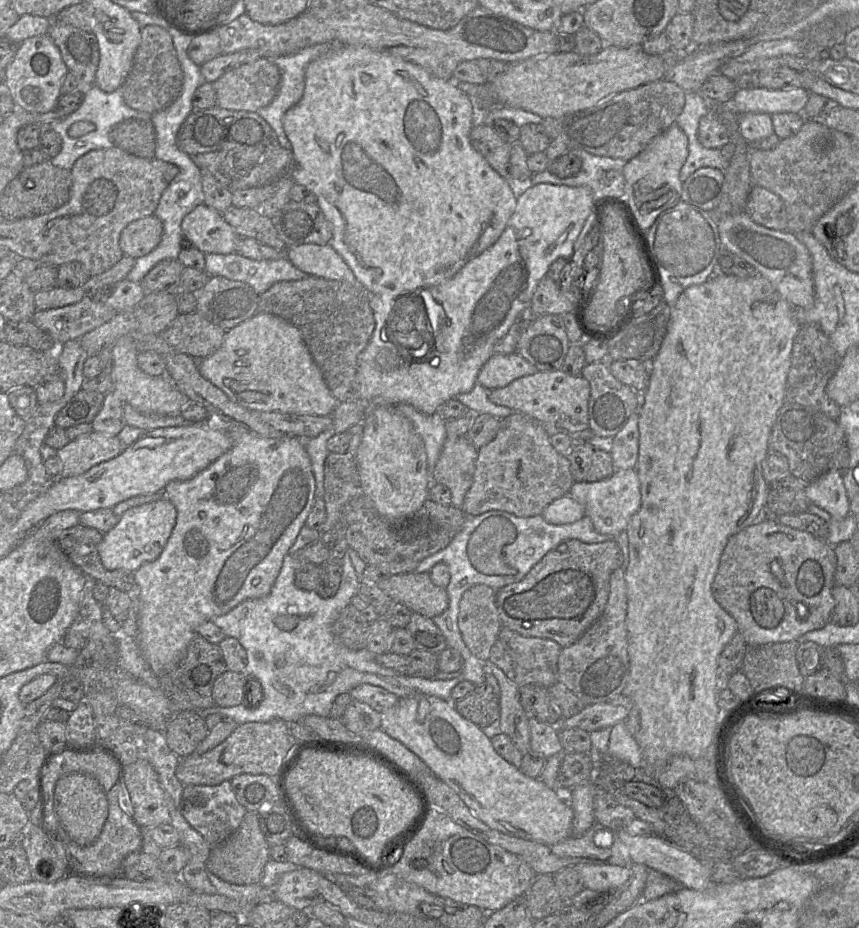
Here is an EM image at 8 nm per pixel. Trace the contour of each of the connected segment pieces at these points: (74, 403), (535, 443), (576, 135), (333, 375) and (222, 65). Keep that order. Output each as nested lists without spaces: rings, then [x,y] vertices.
[[[80,389],[58,412],[55,424],[64,429],[82,423],[91,423],[101,410],[104,393]]]
[[[517,413],[500,419],[495,438],[478,449],[473,484],[465,495],[461,509],[468,516],[478,516],[489,511],[505,511],[518,517],[541,515],[550,503],[567,495],[574,482],[569,460],[554,449],[543,425]]]
[[[659,79],[637,88],[608,96],[597,105],[559,118],[544,118],[542,125],[550,140],[561,140],[570,149],[582,149],[596,156],[629,161],[658,135],[671,127],[685,105],[685,92],[674,82]]]
[[[318,276],[275,283],[259,298],[257,313],[270,313],[294,324],[301,332],[325,382],[339,402],[352,399],[357,359],[375,329],[369,300],[361,288]]]
[[[243,49],[231,54],[221,54],[200,66],[206,83],[214,83],[225,73],[241,65],[252,63],[262,58],[254,49]]]

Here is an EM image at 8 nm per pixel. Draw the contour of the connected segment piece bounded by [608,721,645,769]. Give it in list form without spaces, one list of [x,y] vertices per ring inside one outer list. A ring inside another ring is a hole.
[[[625,721],[619,722],[611,728],[608,754],[624,760],[636,768],[645,769],[643,754]]]

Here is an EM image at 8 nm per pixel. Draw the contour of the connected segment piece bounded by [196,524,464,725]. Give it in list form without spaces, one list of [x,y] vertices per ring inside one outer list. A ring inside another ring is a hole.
[[[305,524],[284,557],[270,593],[262,598],[245,600],[228,613],[211,620],[226,636],[237,639],[245,648],[248,659],[245,673],[248,678],[258,680],[263,696],[256,706],[244,703],[233,707],[213,705],[196,711],[204,720],[206,716],[218,713],[235,725],[271,720],[291,724],[300,722],[307,715],[329,717],[336,697],[361,684],[381,687],[399,698],[423,695],[450,700],[452,689],[464,681],[462,675],[451,680],[403,676],[382,666],[376,655],[366,648],[351,650],[338,641],[332,626],[339,614],[351,605],[352,598],[359,594],[361,577],[357,575],[347,551],[341,561],[340,586],[333,597],[322,598],[317,591],[296,587],[295,571],[300,565],[298,555],[303,548],[319,540],[320,535]]]

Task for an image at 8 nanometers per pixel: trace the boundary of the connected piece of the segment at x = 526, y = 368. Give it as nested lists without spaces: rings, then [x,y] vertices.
[[[494,353],[482,366],[477,383],[488,390],[501,388],[517,378],[534,374],[538,369],[517,353]]]

